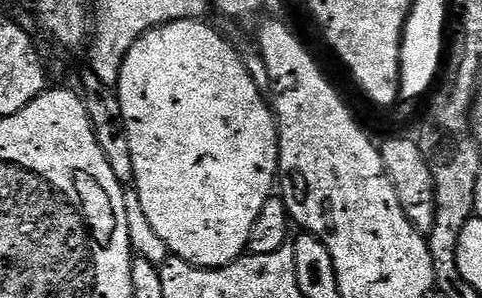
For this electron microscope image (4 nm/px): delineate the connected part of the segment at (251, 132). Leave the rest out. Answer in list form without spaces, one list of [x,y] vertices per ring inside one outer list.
[[[203,19],[170,21],[145,31],[145,35],[138,37],[125,55],[119,72],[117,92],[123,125],[129,135],[129,151],[133,155],[133,187],[141,199],[141,211],[145,211],[145,219],[149,219],[149,227],[153,227],[153,231],[157,231],[157,235],[165,239],[168,250],[182,261],[198,265],[201,269],[221,269],[231,266],[248,252],[247,244],[253,223],[257,223],[257,215],[261,215],[265,203],[276,192],[277,178],[280,176],[279,130],[272,106],[264,90],[253,83],[245,63],[239,57],[238,48],[234,44],[231,46],[213,26],[206,25],[205,22]]]

